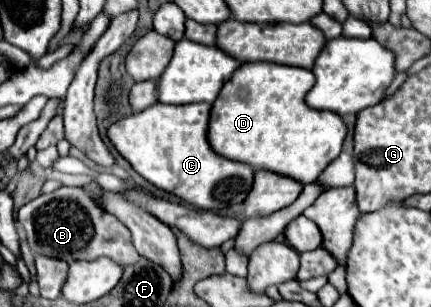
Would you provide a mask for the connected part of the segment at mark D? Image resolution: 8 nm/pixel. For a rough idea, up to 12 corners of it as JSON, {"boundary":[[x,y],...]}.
{"boundary":[[243,65],[213,103],[227,159],[313,183],[341,115],[305,105],[315,75]]}

